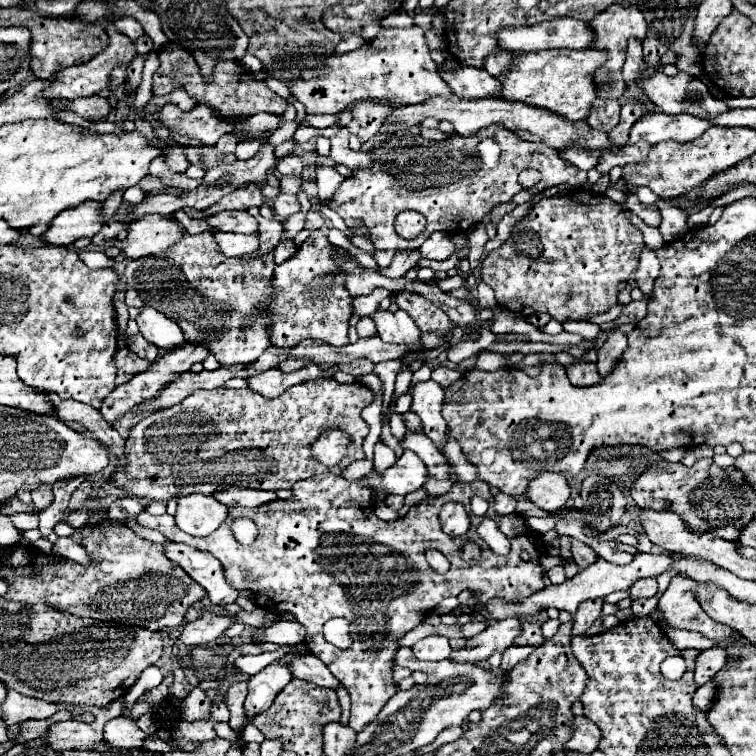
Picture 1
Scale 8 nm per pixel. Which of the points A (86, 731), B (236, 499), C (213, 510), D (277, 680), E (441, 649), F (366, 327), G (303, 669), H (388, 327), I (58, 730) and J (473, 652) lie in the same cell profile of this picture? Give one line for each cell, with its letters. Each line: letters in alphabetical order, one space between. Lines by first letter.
A I
B
C
D
E
F
G
H
J

